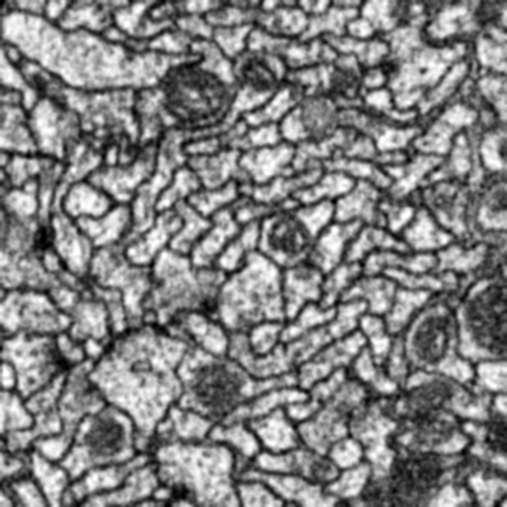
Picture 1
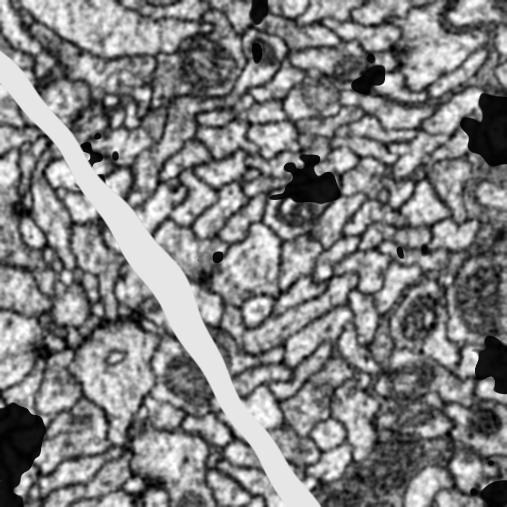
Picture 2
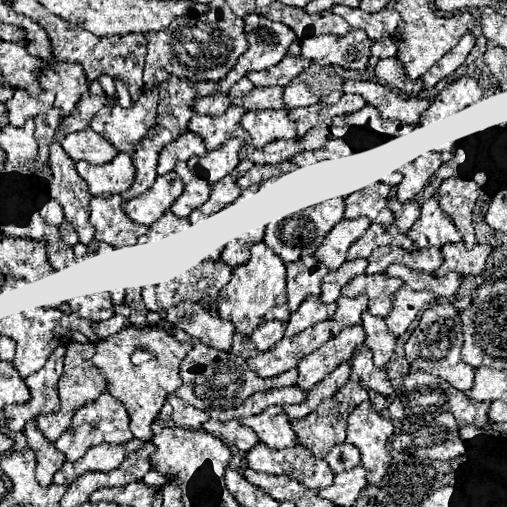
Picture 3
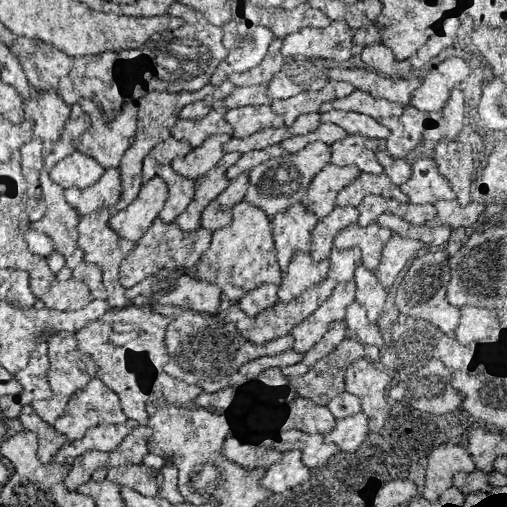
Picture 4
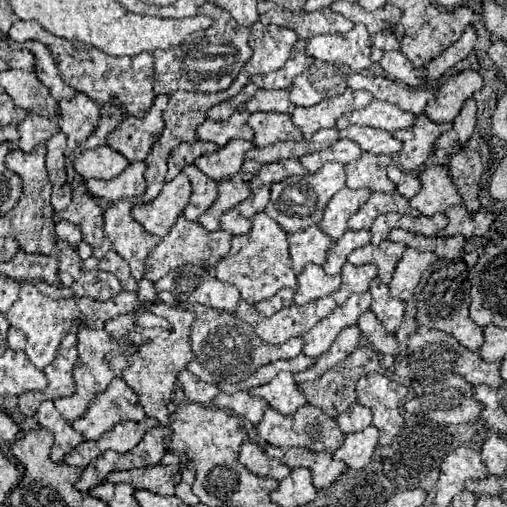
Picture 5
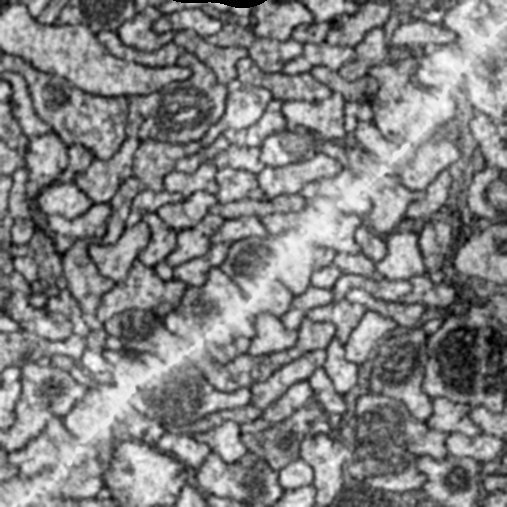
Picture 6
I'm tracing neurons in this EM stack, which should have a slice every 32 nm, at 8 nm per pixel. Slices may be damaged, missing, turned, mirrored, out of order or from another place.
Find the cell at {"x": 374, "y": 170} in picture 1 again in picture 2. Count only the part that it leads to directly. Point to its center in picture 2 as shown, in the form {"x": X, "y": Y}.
{"x": 364, "y": 147}

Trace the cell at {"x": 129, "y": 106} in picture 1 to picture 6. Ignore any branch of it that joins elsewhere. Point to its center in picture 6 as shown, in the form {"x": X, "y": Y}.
{"x": 98, "y": 122}

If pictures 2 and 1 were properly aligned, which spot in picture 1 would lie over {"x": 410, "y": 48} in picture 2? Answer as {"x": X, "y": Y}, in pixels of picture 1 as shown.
{"x": 396, "y": 62}

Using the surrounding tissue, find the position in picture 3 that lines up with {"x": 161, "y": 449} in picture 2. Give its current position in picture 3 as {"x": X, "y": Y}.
{"x": 180, "y": 446}

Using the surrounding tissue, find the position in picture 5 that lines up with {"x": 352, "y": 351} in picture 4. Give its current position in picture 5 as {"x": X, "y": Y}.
{"x": 366, "y": 360}

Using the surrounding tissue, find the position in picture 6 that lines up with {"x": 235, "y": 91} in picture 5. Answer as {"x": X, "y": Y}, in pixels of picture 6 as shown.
{"x": 206, "y": 145}

